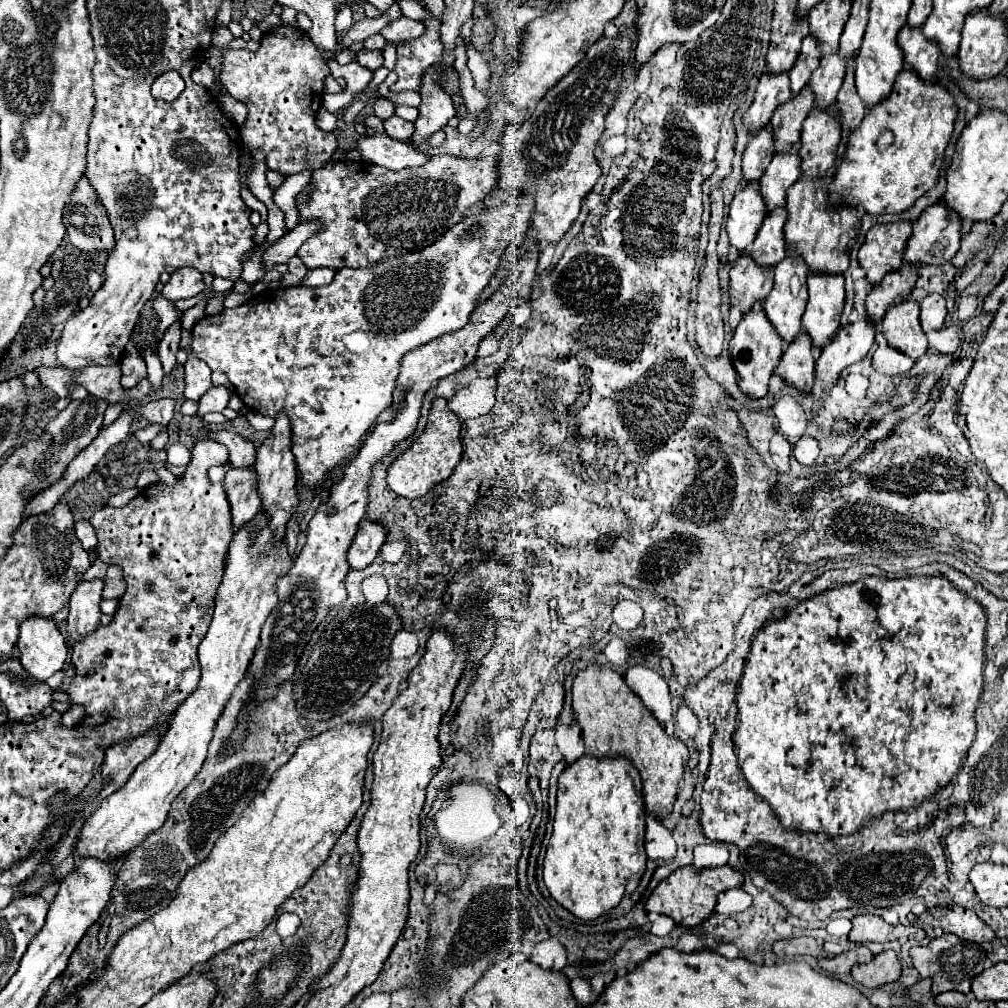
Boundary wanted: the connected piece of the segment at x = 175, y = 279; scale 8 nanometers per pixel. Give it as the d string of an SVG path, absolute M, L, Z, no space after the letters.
M176 268L170 274L168 284L164 284L162 294L170 300L182 300L182 298L192 298L198 292L204 290L204 282L202 282L202 274L194 268Z

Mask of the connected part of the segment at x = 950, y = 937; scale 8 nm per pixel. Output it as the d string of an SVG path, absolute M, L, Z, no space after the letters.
M944 934L940 938L934 938L928 946L912 948L910 958L912 958L912 966L918 970L918 974L922 978L932 978L932 994L934 996L940 994L940 992L948 992L948 990L968 994L972 978L978 976L984 970L986 952L982 950L980 944L962 942L954 934Z

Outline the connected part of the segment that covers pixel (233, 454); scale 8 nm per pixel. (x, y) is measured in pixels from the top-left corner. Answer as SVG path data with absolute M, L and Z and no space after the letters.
M220 430L220 432L212 432L206 436L206 440L216 440L220 444L224 444L230 452L230 464L236 468L250 468L254 466L256 460L256 448L252 442L244 440L240 434L230 432L230 430Z

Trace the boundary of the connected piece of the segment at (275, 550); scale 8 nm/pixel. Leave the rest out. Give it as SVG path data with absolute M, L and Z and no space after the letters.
M260 510L234 534L224 580L216 594L214 618L208 634L198 646L198 660L202 666L200 684L176 710L158 750L146 758L146 762L140 762L130 780L110 798L104 798L96 812L86 820L74 842L74 868L78 868L86 858L118 860L138 848L148 834L156 832L164 824L174 798L200 772L216 720L228 704L236 684L244 678L256 644L260 642L262 624L278 604L276 578L286 574L294 564L286 542L274 538L268 522L270 516Z

